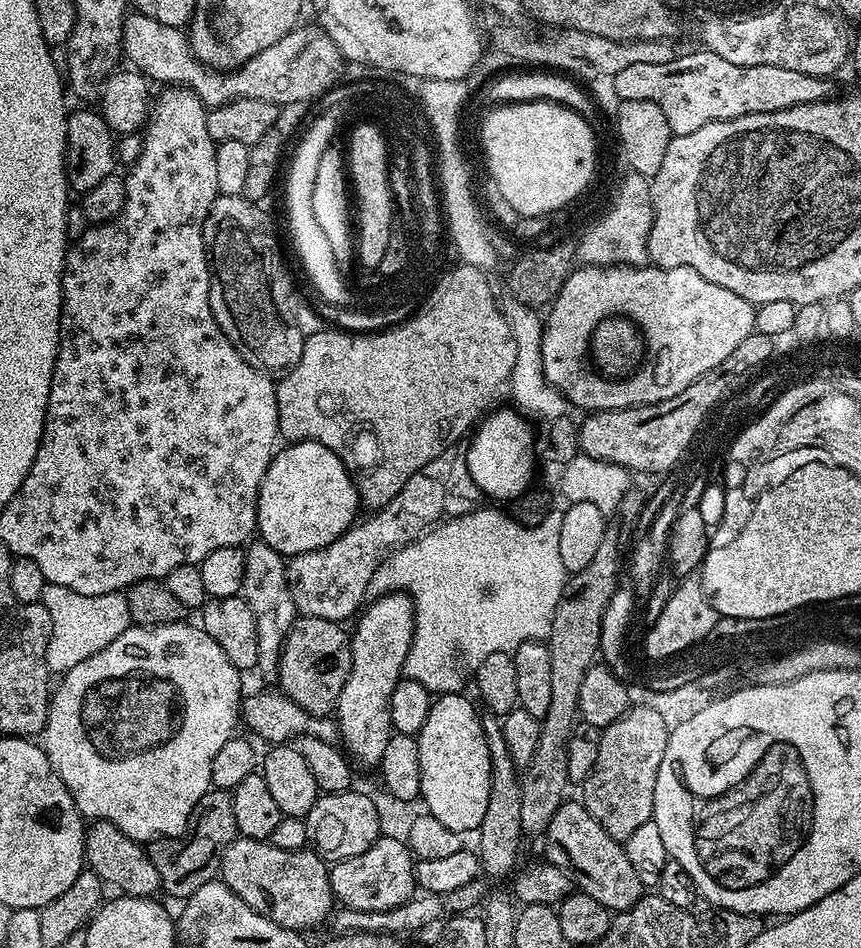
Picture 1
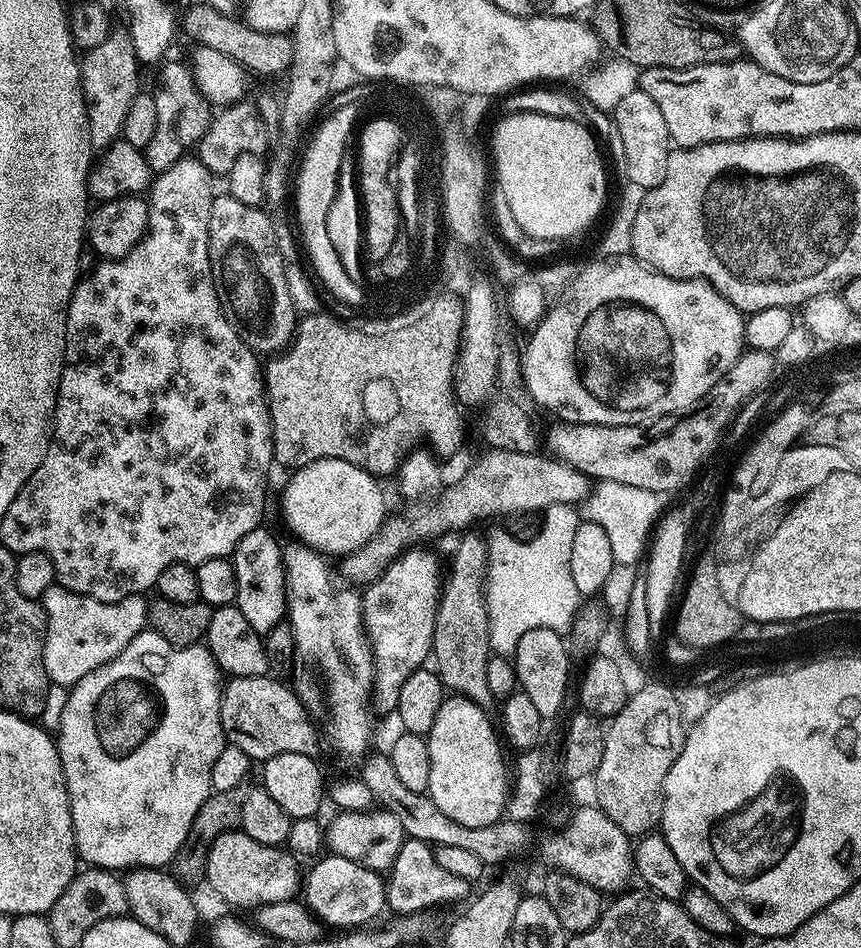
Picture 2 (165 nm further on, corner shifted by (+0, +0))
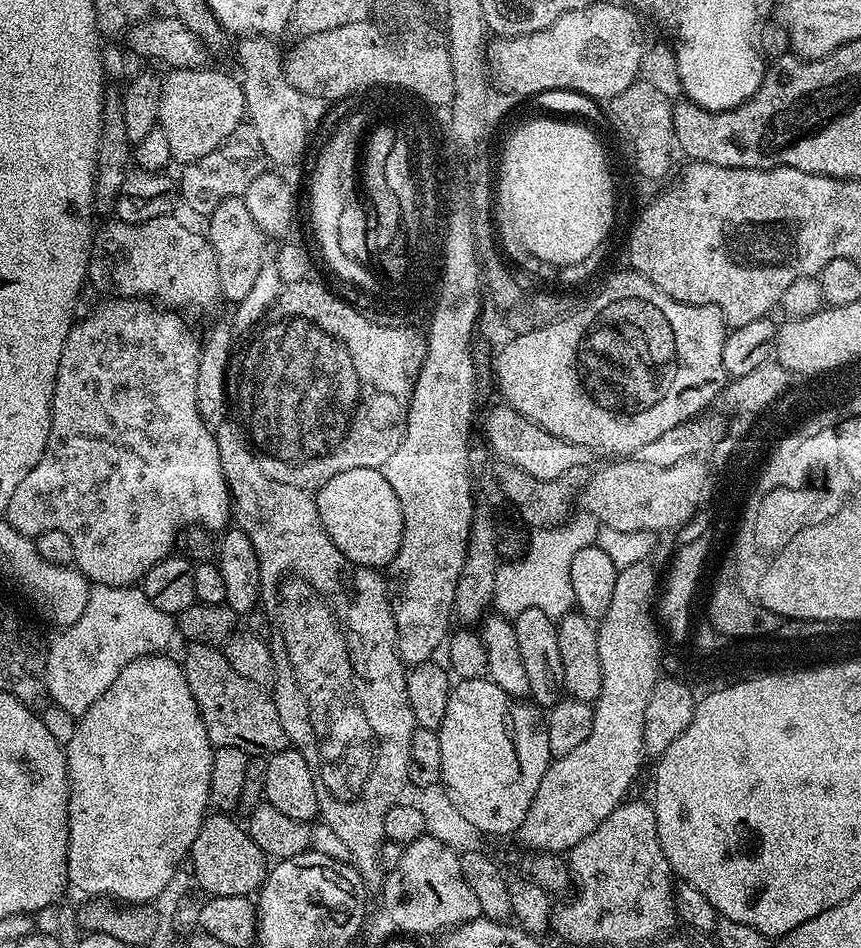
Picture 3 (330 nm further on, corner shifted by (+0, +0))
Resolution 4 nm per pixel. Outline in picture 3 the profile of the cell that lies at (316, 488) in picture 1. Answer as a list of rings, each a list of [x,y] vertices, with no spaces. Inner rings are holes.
[[[381,469],[342,470],[319,488],[315,497],[326,534],[350,562],[377,570],[392,565],[402,542],[404,519],[402,506]]]

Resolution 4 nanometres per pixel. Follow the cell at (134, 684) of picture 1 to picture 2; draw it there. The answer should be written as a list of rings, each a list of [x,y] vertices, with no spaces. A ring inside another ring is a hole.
[[[151,630],[138,633],[109,664],[71,685],[72,693],[60,712],[58,747],[72,807],[76,855],[85,865],[133,870],[164,868],[175,861],[198,806],[213,793],[210,770],[226,743],[220,721],[221,691],[222,672],[207,647],[176,648]]]

